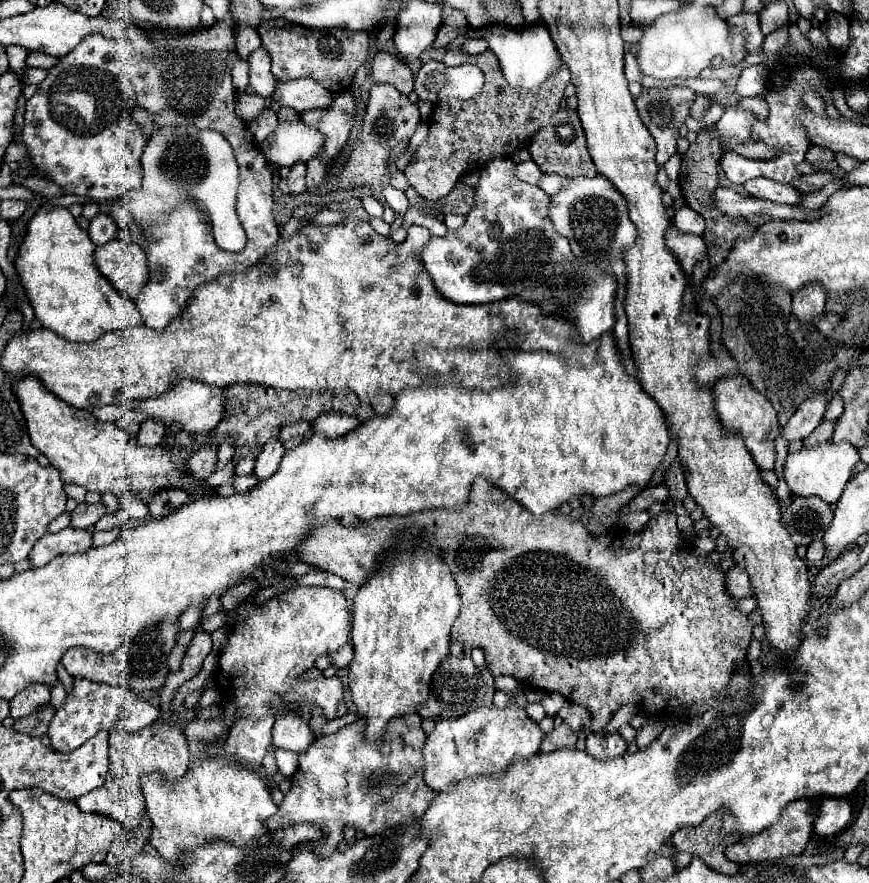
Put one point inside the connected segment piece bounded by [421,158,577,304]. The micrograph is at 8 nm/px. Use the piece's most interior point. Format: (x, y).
(508, 244)

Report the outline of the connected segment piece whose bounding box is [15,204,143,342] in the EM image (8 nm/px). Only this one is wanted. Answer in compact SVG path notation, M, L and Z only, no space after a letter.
M45 204L27 224L27 236L21 244L19 256L15 260L17 274L21 276L21 282L25 284L25 294L27 300L31 302L35 310L35 318L49 330L57 332L65 340L75 340L75 342L93 342L101 334L109 330L125 330L125 328L135 328L143 324L143 318L135 306L135 302L127 296L121 296L109 280L99 272L95 264L95 244L89 240L89 234L81 230L71 216L67 208L61 206L51 206Z

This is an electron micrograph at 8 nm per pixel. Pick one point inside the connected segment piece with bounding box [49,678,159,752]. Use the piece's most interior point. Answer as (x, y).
(91, 707)

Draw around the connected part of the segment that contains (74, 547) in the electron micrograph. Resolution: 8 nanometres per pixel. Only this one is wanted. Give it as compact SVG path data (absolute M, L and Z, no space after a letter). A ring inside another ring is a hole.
M65 528L61 532L45 534L43 538L39 538L29 554L29 562L31 568L39 568L59 554L77 554L87 552L89 548L91 548L91 534L87 530Z

